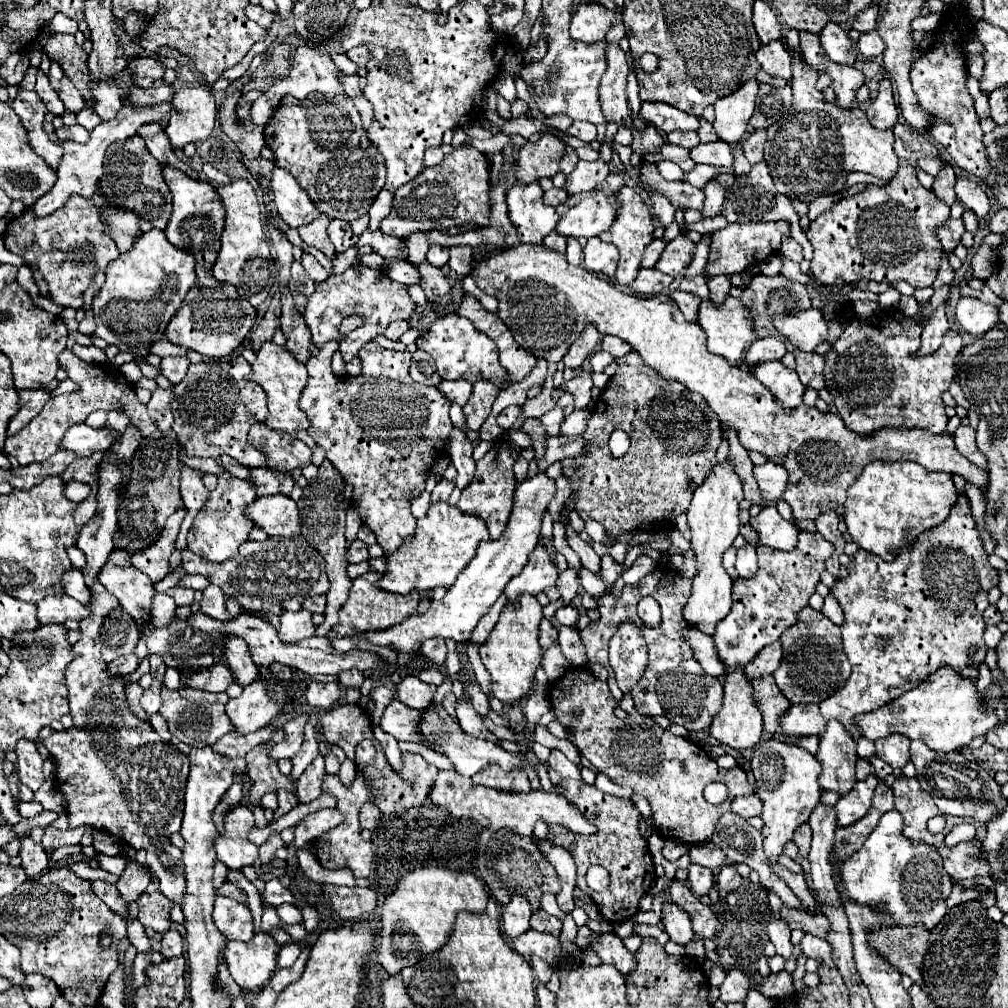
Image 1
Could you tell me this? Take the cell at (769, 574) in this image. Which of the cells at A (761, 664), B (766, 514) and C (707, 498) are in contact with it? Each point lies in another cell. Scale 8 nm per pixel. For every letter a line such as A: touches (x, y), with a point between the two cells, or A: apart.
A: touches (761, 650)
B: touches (782, 549)
C: touches (730, 609)

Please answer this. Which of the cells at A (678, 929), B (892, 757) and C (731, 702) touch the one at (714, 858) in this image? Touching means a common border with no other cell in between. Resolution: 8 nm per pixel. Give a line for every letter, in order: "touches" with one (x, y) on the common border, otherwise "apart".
A: apart
B: apart
C: apart

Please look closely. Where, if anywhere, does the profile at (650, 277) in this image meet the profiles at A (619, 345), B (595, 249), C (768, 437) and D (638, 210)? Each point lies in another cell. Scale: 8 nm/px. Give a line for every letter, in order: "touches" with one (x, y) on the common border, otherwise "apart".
A: apart
B: apart
C: touches (659, 293)
D: touches (636, 276)

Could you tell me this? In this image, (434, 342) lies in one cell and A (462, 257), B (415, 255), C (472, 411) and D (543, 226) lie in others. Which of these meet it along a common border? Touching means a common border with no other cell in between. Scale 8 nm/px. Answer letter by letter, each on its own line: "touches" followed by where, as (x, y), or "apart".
A: apart
B: apart
C: touches (488, 381)
D: apart

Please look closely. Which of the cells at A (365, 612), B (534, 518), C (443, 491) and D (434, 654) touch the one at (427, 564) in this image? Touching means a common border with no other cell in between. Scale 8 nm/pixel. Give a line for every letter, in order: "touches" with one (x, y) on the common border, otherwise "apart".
A: touches (393, 592)
B: touches (469, 562)
C: touches (438, 502)
D: apart

